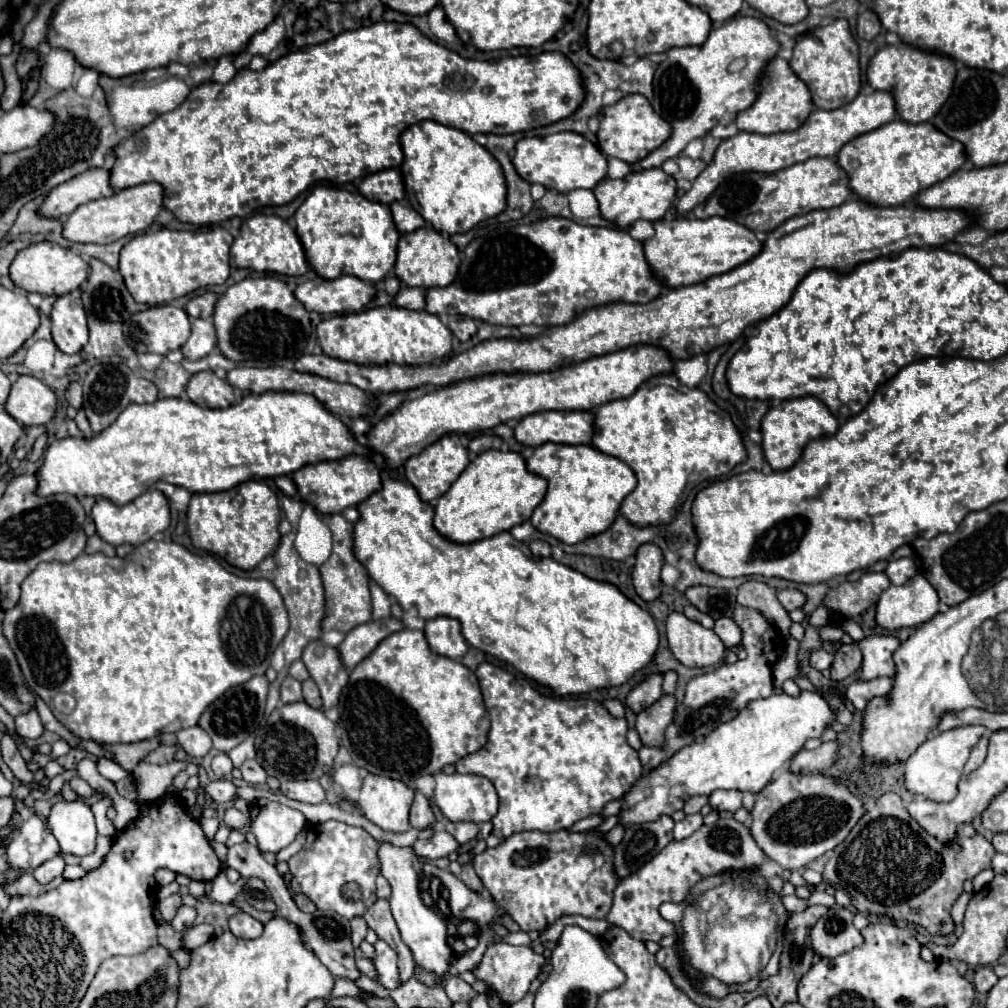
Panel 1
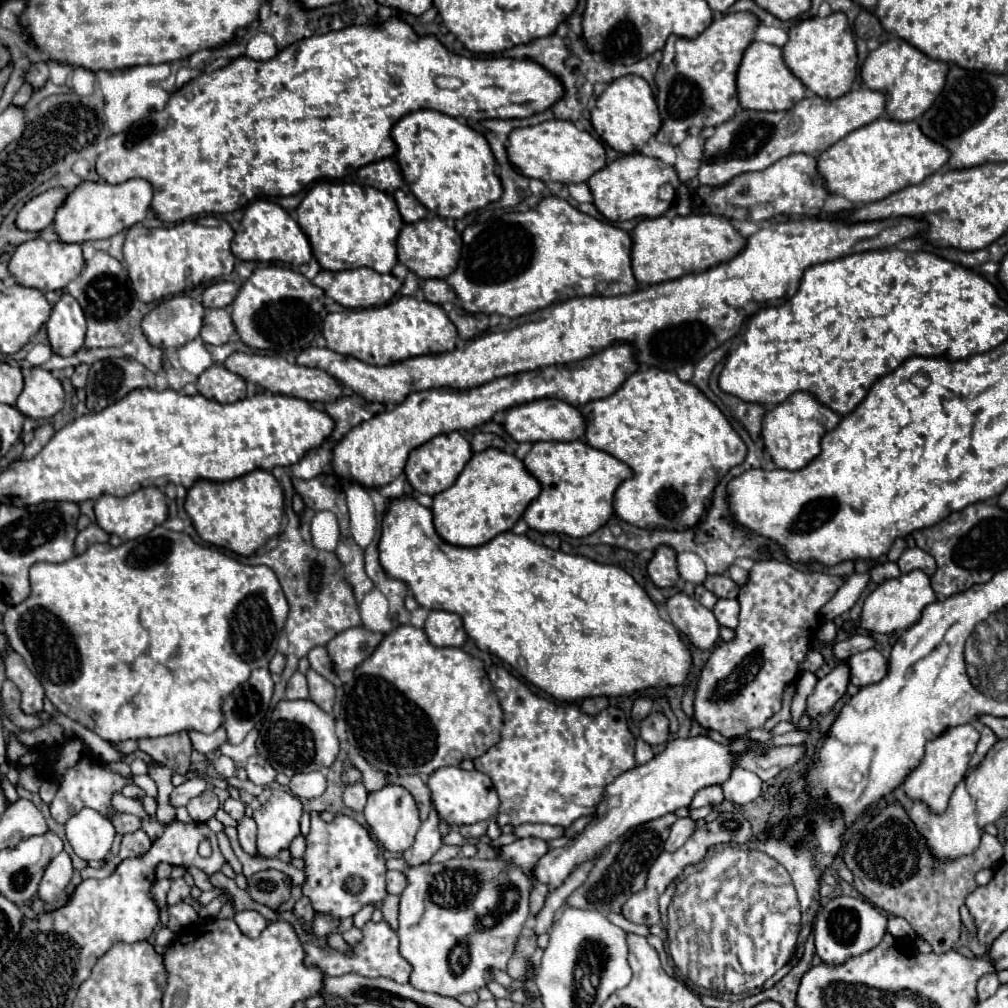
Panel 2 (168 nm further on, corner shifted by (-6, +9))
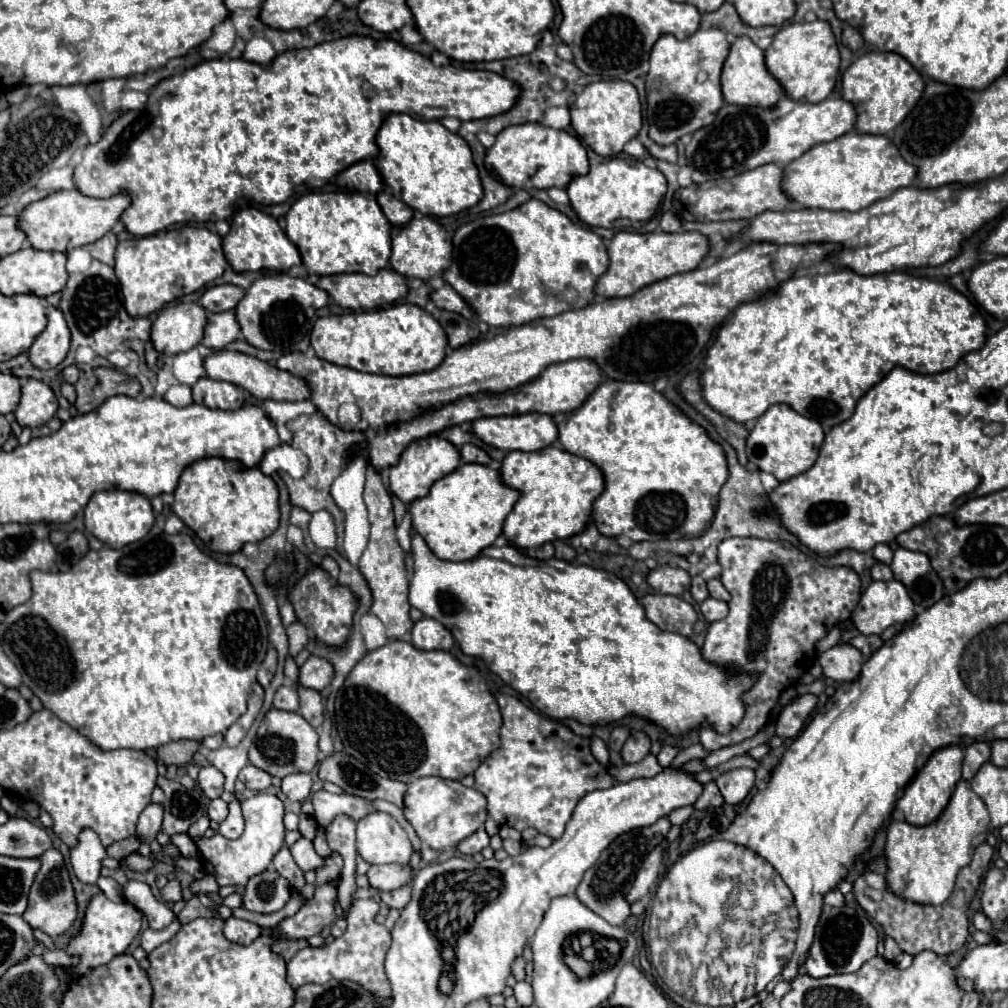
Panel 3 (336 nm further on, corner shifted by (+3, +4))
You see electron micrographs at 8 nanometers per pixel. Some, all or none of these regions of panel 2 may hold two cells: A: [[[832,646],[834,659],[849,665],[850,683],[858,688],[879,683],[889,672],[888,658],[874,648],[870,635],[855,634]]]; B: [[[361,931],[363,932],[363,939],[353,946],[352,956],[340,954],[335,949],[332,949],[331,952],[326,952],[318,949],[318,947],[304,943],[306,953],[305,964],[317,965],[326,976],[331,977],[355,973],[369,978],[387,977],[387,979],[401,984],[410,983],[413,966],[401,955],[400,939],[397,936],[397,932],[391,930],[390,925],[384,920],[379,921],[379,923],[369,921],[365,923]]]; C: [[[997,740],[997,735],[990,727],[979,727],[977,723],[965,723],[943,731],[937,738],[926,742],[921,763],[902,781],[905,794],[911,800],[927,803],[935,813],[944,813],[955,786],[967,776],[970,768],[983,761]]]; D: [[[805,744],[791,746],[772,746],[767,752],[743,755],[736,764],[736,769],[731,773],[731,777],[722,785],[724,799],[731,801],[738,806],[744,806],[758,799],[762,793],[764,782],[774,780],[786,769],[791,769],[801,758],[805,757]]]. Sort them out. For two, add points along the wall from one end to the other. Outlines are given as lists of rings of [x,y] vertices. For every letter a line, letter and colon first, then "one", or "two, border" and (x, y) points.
A: two, border (873, 648), (860, 650), (844, 660)
B: one
C: two, border (980, 727), (980, 736), (970, 756), (970, 767)
D: two, border (736, 766), (740, 765), (754, 772), (763, 782)

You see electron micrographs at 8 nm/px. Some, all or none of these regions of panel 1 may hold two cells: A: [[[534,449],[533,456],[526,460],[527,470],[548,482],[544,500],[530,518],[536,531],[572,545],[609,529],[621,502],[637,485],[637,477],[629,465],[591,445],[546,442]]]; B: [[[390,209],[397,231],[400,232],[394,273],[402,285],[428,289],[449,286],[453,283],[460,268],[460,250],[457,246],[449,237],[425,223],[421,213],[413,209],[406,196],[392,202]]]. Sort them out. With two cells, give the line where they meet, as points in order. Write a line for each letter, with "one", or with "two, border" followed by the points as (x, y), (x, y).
A: one
B: two, border (427, 224), (416, 230), (400, 234)

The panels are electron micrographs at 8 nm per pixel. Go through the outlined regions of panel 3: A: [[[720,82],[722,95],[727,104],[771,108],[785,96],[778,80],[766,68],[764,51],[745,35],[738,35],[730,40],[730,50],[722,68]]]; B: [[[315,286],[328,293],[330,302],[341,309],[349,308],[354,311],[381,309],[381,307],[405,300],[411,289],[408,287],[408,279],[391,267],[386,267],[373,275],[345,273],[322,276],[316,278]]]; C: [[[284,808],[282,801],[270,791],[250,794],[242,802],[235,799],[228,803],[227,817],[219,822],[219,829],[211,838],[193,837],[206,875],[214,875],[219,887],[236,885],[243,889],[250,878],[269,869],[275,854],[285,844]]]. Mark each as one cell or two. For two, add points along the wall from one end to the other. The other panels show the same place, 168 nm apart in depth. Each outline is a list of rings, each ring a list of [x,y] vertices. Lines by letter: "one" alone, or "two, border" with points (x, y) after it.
A: one
B: one
C: two, border (241, 802), (240, 810), (244, 825), (240, 835), (232, 839), (216, 832)

